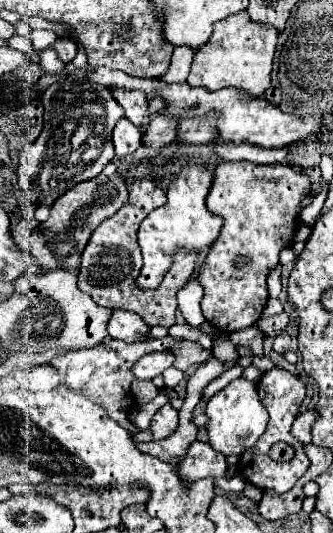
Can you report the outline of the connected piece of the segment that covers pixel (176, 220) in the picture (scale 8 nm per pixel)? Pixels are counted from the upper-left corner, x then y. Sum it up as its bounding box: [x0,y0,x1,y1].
[137,166,223,290]

